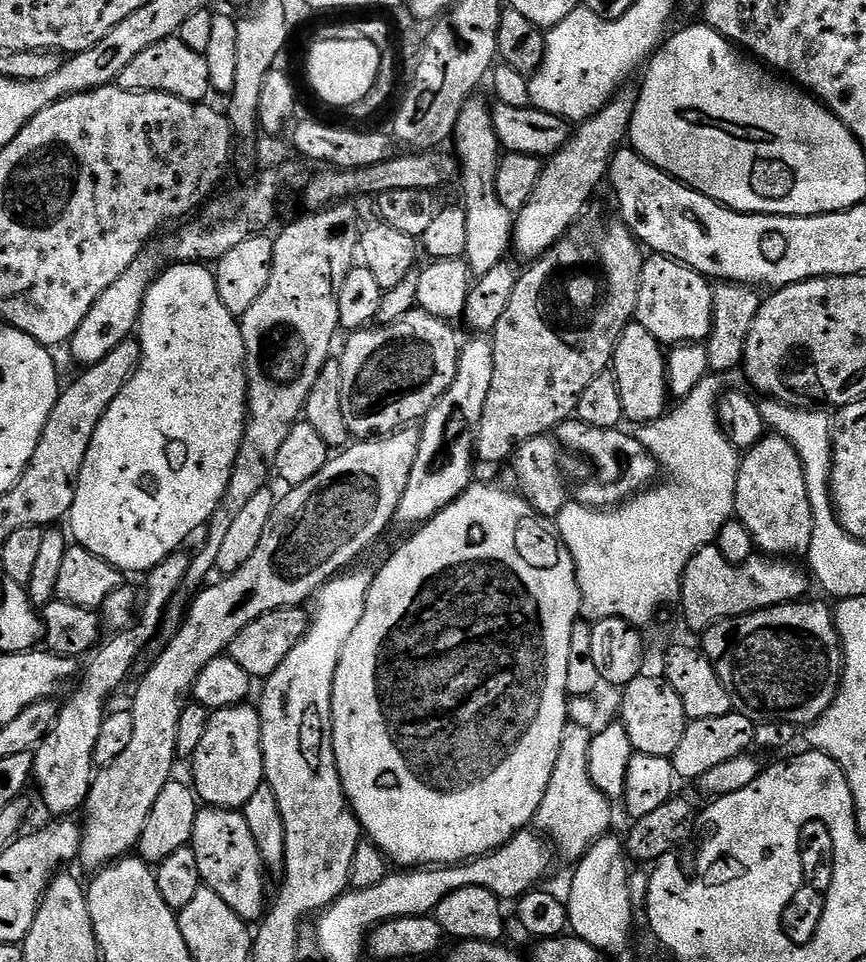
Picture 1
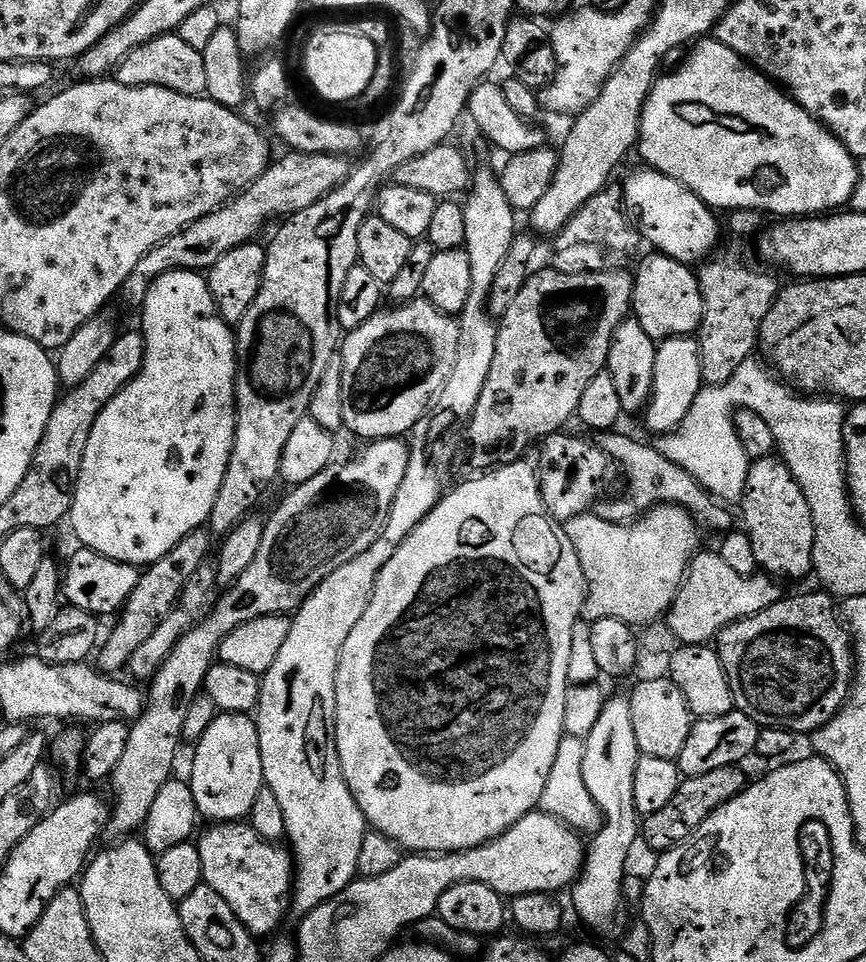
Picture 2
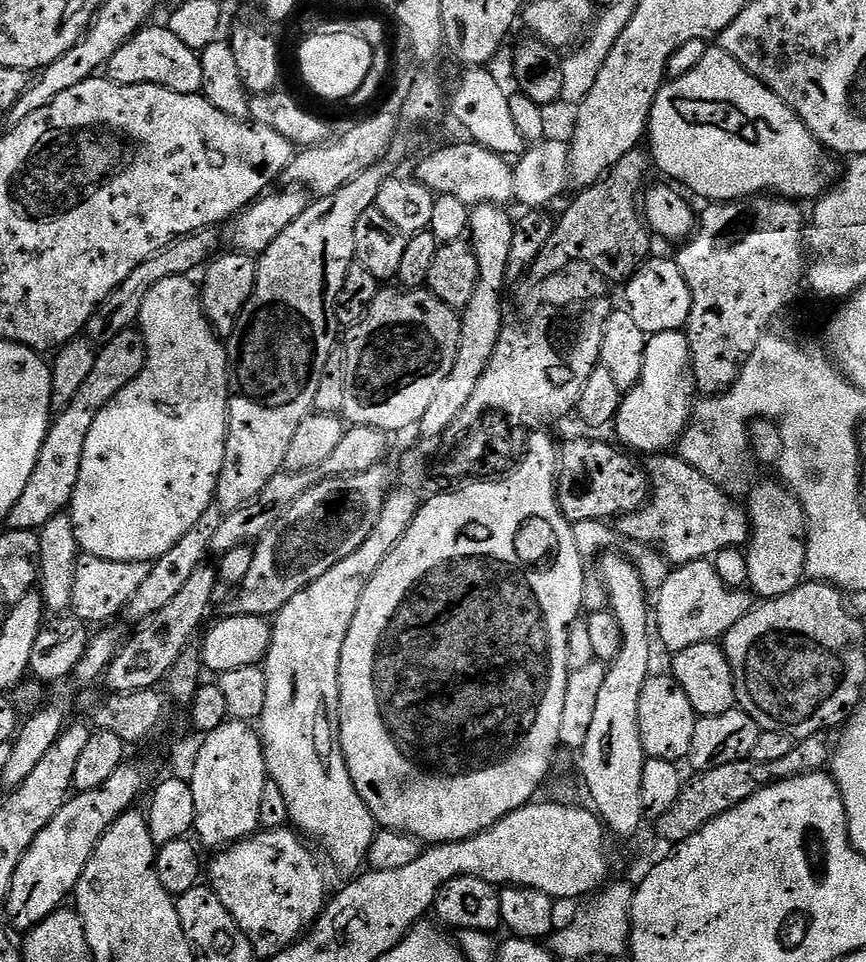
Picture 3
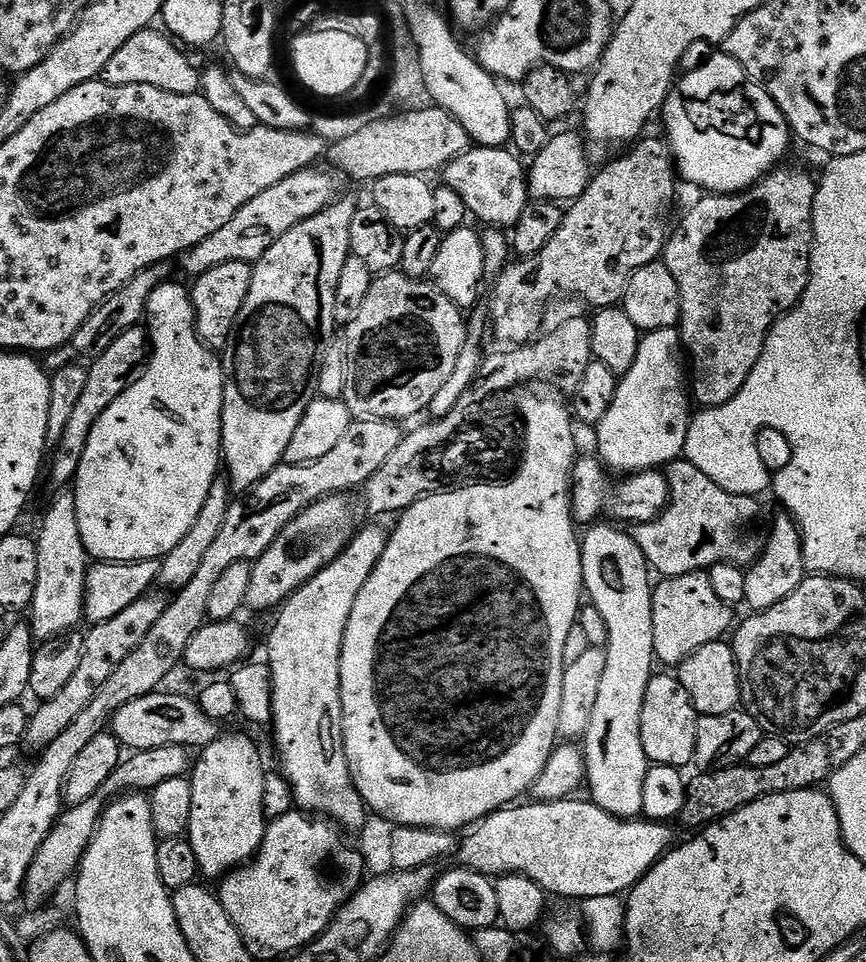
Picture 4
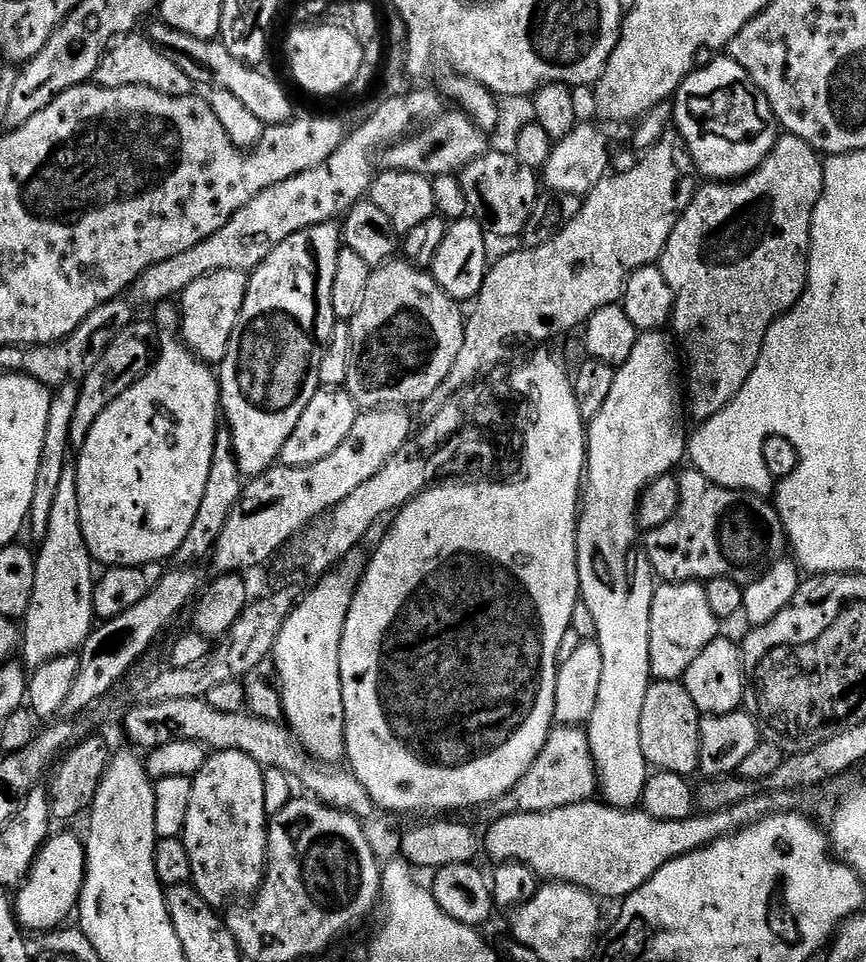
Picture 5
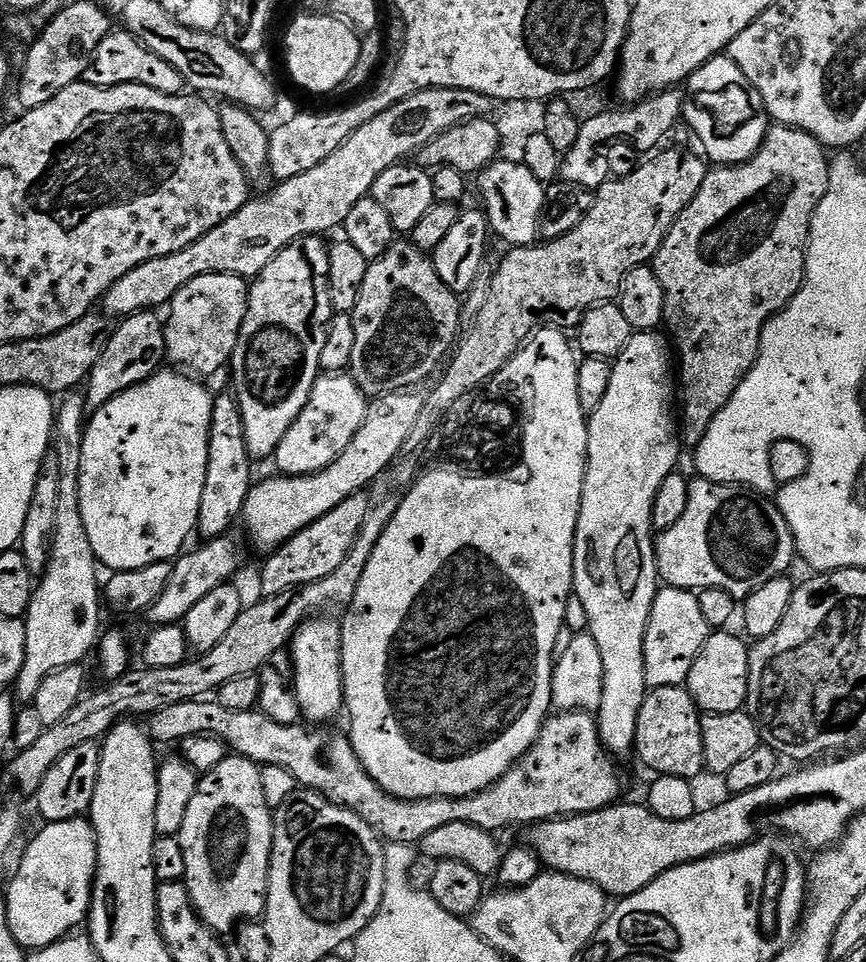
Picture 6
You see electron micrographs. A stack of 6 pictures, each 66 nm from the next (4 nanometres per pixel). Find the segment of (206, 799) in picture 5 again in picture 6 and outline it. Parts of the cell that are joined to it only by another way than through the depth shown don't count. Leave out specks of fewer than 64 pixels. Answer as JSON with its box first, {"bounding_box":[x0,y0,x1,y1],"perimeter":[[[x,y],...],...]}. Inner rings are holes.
{"bounding_box":[178,754,274,934],"perimeter":[[[235,754],[225,755],[224,760],[218,762],[218,766],[214,766],[214,770],[203,773],[199,777],[194,798],[190,798],[190,807],[186,809],[186,822],[182,822],[182,830],[178,837],[182,846],[182,858],[186,866],[186,874],[182,881],[184,888],[190,894],[192,905],[196,912],[199,913],[203,923],[218,934],[225,934],[224,932],[230,931],[232,927],[235,929],[245,922],[255,921],[264,915],[264,908],[268,904],[268,871],[270,870],[270,862],[272,861],[272,825],[274,823],[274,812],[273,809],[269,808],[266,797],[264,797],[260,770],[261,765],[250,762],[246,758]]]}

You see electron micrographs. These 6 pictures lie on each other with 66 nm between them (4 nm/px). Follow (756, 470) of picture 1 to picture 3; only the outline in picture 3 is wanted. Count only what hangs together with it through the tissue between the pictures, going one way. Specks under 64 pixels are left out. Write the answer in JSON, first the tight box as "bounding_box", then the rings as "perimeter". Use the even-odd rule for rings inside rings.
{"bounding_box":[746,480,808,600],"perimeter":[[[773,480],[757,483],[746,500],[750,525],[750,547],[746,552],[750,570],[747,587],[753,593],[761,592],[764,600],[776,600],[782,594],[790,594],[790,590],[806,580],[808,523],[796,495],[783,483]]]}

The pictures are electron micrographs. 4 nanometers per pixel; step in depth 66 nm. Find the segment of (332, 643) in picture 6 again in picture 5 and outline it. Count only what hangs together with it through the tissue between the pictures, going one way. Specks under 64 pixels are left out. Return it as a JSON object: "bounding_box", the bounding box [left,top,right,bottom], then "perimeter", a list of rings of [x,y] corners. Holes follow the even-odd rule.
{"bounding_box":[271,550,369,765],"perimeter":[[[357,550],[346,554],[346,558],[341,560],[331,572],[324,573],[315,581],[316,584],[308,593],[299,597],[298,603],[293,608],[292,613],[286,618],[282,630],[278,634],[276,644],[272,647],[271,659],[276,662],[276,672],[280,675],[280,693],[282,694],[282,704],[284,706],[284,720],[289,732],[296,738],[296,743],[308,753],[314,760],[321,760],[324,764],[339,765],[345,759],[344,751],[344,707],[342,706],[342,678],[340,677],[340,647],[342,646],[342,630],[346,626],[346,614],[350,610],[350,602],[354,598],[356,588],[360,585],[360,579],[364,576],[364,569],[368,566],[369,557],[363,556],[363,551]]]}

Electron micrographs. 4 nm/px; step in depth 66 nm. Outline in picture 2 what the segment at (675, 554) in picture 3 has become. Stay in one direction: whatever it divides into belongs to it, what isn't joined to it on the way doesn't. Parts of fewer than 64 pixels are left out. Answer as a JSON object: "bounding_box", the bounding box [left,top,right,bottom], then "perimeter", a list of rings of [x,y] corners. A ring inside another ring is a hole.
{"bounding_box":[595,430,733,534],"perimeter":[[[621,430],[601,432],[598,436],[600,448],[616,464],[617,469],[628,479],[628,493],[617,500],[605,498],[597,503],[595,515],[602,517],[611,524],[631,524],[640,519],[645,512],[659,508],[662,504],[677,504],[685,508],[689,516],[705,533],[720,532],[727,534],[733,531],[732,516],[727,512],[725,505],[719,499],[707,492],[688,471],[666,458],[659,447],[643,444],[632,436],[627,436]]]}

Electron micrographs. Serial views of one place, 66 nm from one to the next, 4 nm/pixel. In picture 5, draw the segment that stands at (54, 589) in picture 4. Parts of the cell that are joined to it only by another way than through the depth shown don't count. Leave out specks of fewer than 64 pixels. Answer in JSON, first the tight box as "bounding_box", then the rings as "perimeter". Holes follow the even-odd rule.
{"bounding_box":[22,462,94,670],"perimeter":[[[69,462],[66,470],[62,470],[62,483],[50,509],[46,538],[39,541],[35,558],[34,598],[30,598],[30,610],[22,621],[22,660],[32,670],[42,667],[48,660],[73,655],[86,642],[94,627],[94,561],[82,534],[75,463]]]}

